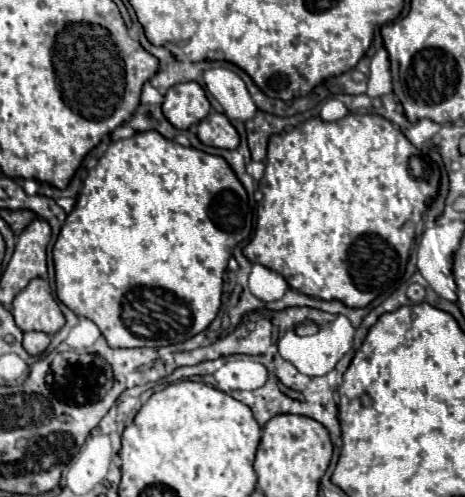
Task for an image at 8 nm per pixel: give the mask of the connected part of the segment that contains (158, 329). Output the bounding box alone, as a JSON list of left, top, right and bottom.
[52,130,252,348]

